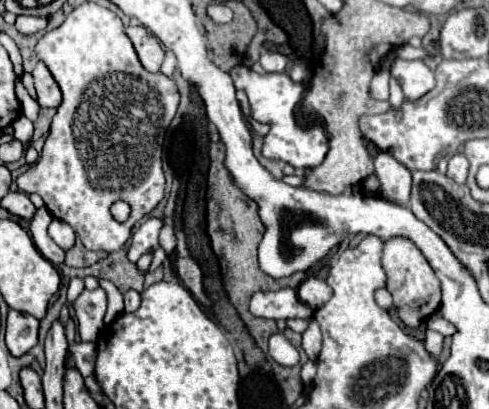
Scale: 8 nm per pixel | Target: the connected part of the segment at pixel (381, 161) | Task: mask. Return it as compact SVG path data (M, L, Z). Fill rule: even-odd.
M378 153L374 157L374 173L380 183L378 195L390 203L406 207L412 185L410 171L388 153Z

